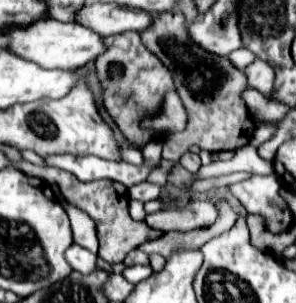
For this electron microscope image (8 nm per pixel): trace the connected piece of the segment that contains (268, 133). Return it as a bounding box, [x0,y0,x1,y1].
[250,123,276,145]

